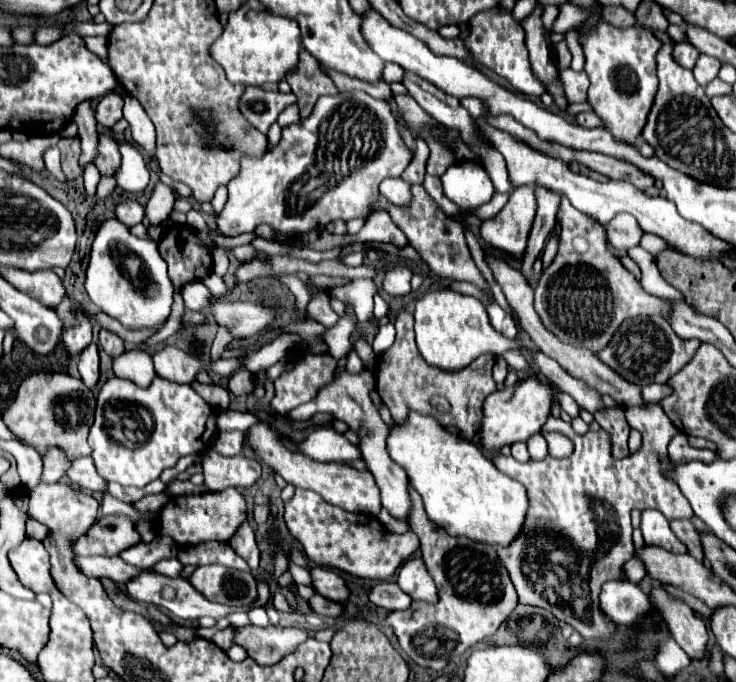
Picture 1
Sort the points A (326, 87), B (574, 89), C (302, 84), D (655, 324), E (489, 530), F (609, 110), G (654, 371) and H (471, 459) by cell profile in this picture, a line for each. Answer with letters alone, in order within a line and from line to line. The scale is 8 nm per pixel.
A C
B
D G
E H
F

